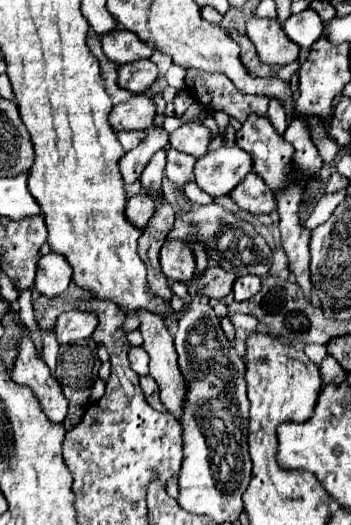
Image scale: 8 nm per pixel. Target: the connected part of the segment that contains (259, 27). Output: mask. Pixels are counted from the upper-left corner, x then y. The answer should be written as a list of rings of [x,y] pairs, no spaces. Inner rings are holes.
[[[252,17],[246,23],[248,39],[254,43],[258,57],[268,65],[288,65],[298,59],[298,45],[282,33],[282,25],[276,19],[260,19]]]

